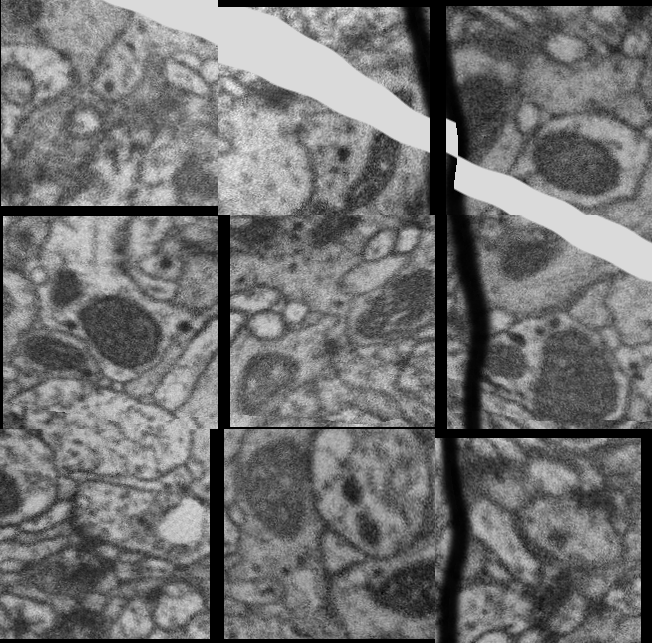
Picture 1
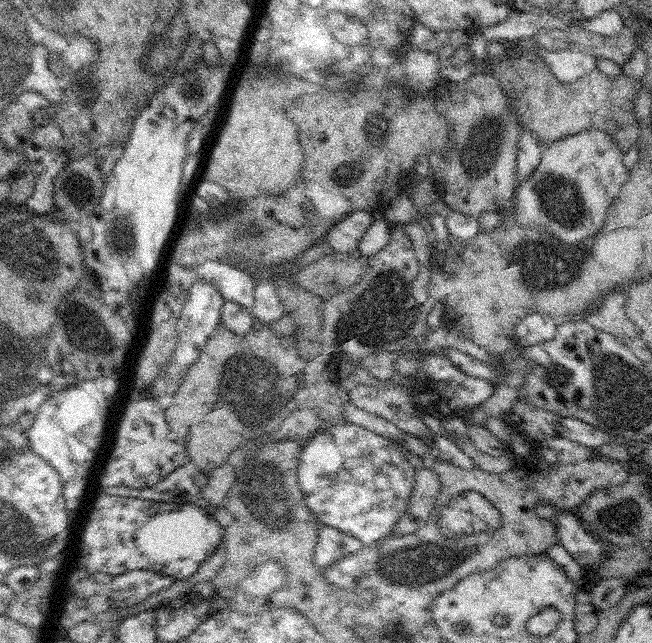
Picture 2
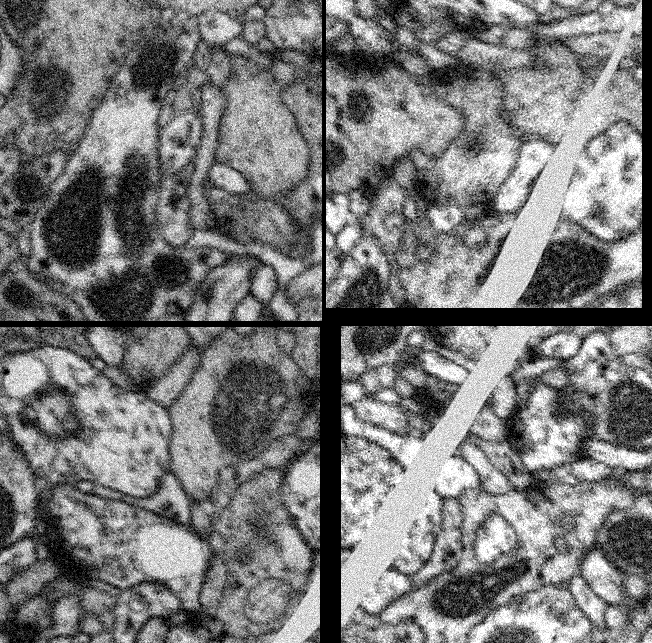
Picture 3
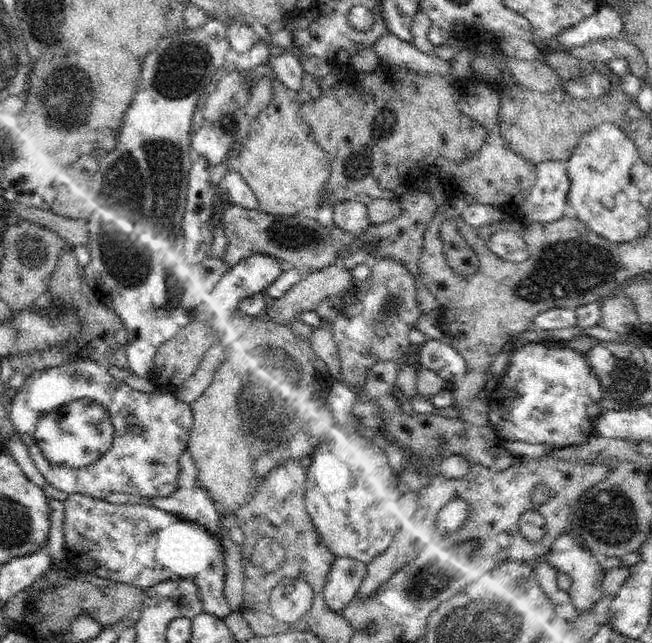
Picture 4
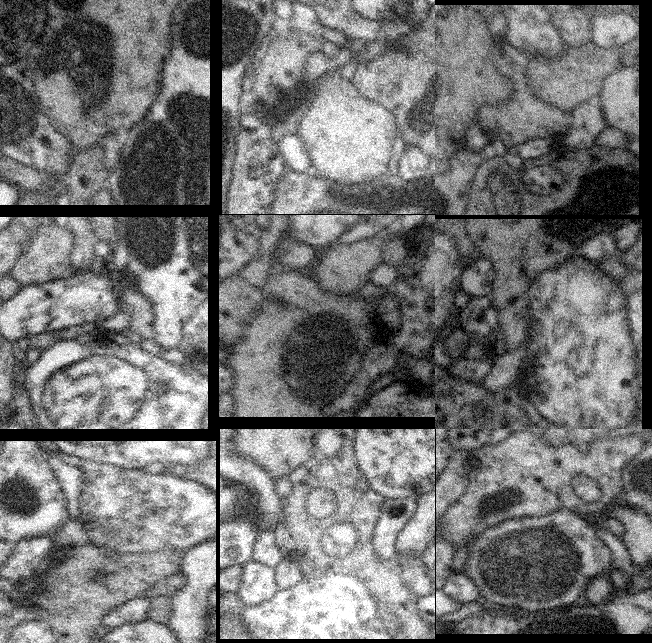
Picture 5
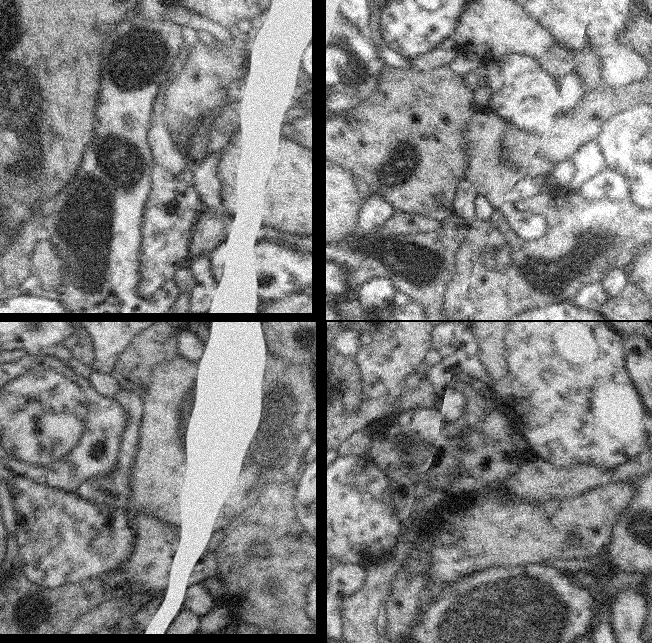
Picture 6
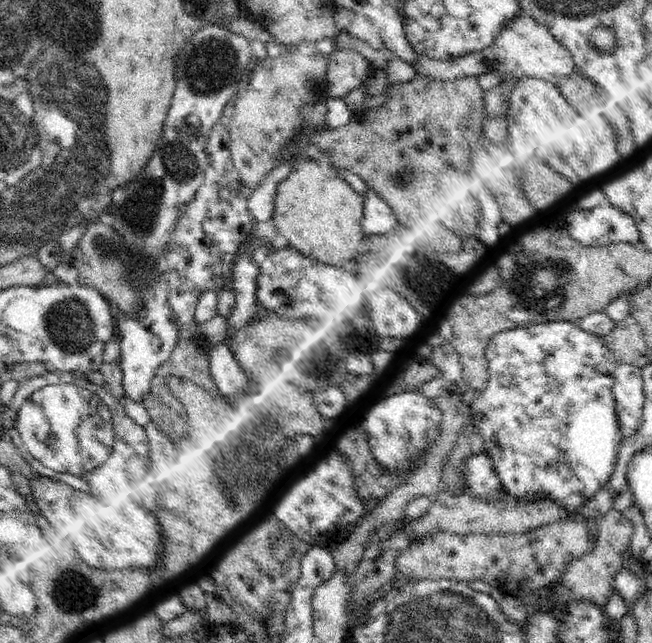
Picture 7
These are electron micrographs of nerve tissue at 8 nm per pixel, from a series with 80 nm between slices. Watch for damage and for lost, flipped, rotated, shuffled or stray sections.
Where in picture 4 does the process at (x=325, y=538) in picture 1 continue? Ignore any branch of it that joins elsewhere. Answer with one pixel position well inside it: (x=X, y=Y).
(x=346, y=577)

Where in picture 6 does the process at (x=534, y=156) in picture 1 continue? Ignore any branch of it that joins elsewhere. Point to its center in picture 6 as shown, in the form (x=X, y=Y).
(x=638, y=141)

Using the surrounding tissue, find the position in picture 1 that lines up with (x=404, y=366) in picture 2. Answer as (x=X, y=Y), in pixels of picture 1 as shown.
(x=403, y=353)

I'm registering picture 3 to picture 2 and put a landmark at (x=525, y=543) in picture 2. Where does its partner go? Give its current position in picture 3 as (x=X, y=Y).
(x=547, y=569)

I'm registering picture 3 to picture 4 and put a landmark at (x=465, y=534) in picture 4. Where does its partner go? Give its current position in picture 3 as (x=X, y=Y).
(x=506, y=555)

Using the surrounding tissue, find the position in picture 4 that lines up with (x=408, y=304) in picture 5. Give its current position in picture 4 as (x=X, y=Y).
(x=344, y=351)

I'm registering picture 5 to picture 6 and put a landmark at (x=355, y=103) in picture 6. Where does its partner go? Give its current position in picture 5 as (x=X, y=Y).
(x=394, y=39)

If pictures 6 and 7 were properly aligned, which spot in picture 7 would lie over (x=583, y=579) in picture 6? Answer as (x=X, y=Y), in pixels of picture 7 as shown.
(x=519, y=612)

